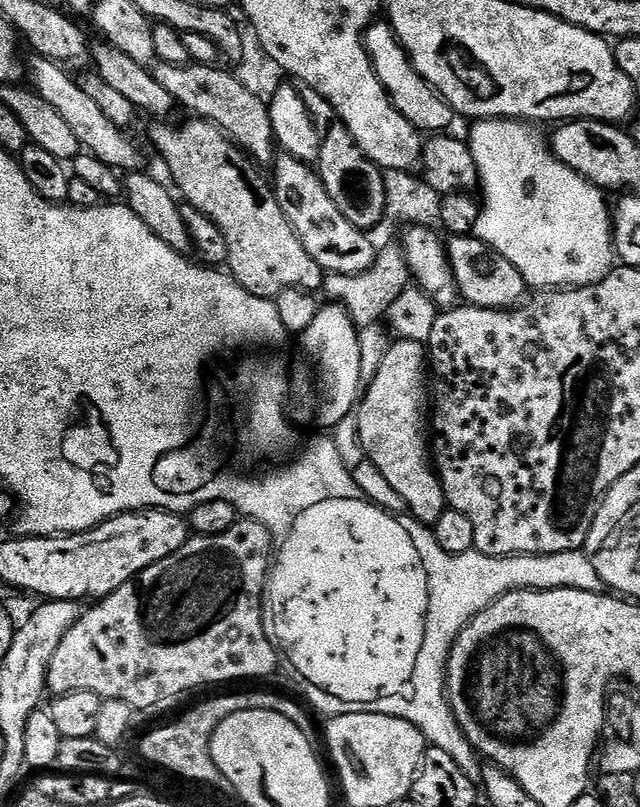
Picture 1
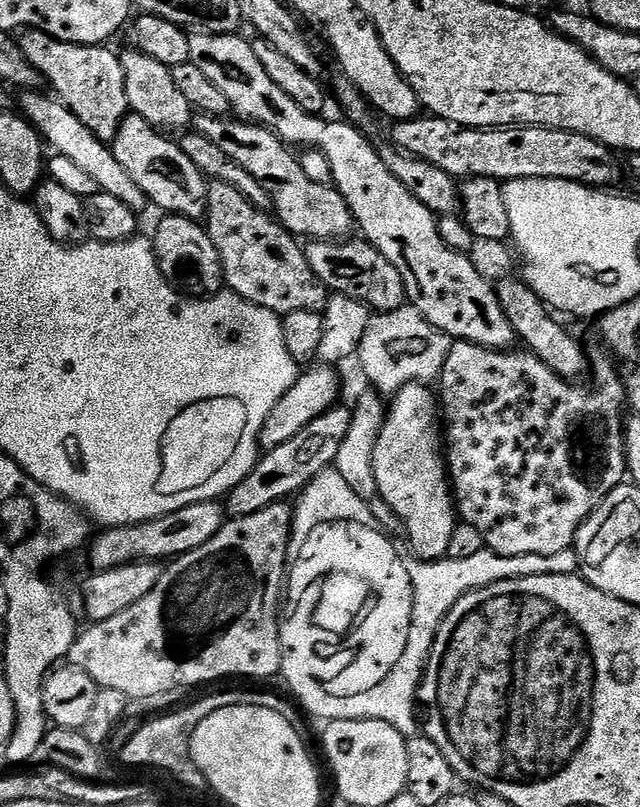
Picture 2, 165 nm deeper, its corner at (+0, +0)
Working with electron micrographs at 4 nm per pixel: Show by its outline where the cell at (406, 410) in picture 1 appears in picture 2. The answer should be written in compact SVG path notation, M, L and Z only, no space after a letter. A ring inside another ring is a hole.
M421 382L418 384L407 384L396 391L396 395L391 397L390 403L386 408L386 415L384 418L384 425L381 433L378 436L378 444L374 449L374 466L373 474L377 479L378 496L389 504L390 509L394 510L394 514L405 524L405 534L407 543L412 543L412 548L417 553L415 554L419 559L426 561L443 560L448 555L448 547L450 546L450 537L454 535L454 530L458 523L458 513L450 487L450 477L448 475L448 465L446 463L446 444L442 439L442 412L438 407L438 396L435 391L432 392L427 383Z

